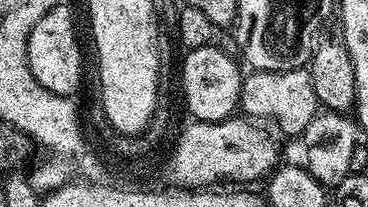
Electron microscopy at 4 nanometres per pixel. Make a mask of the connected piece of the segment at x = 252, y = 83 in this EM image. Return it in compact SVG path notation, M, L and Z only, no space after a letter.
M307 67L281 72L249 71L240 81L238 108L245 117L257 121L273 120L286 135L296 137L303 134L306 126L310 126L312 119L318 115L318 101Z

